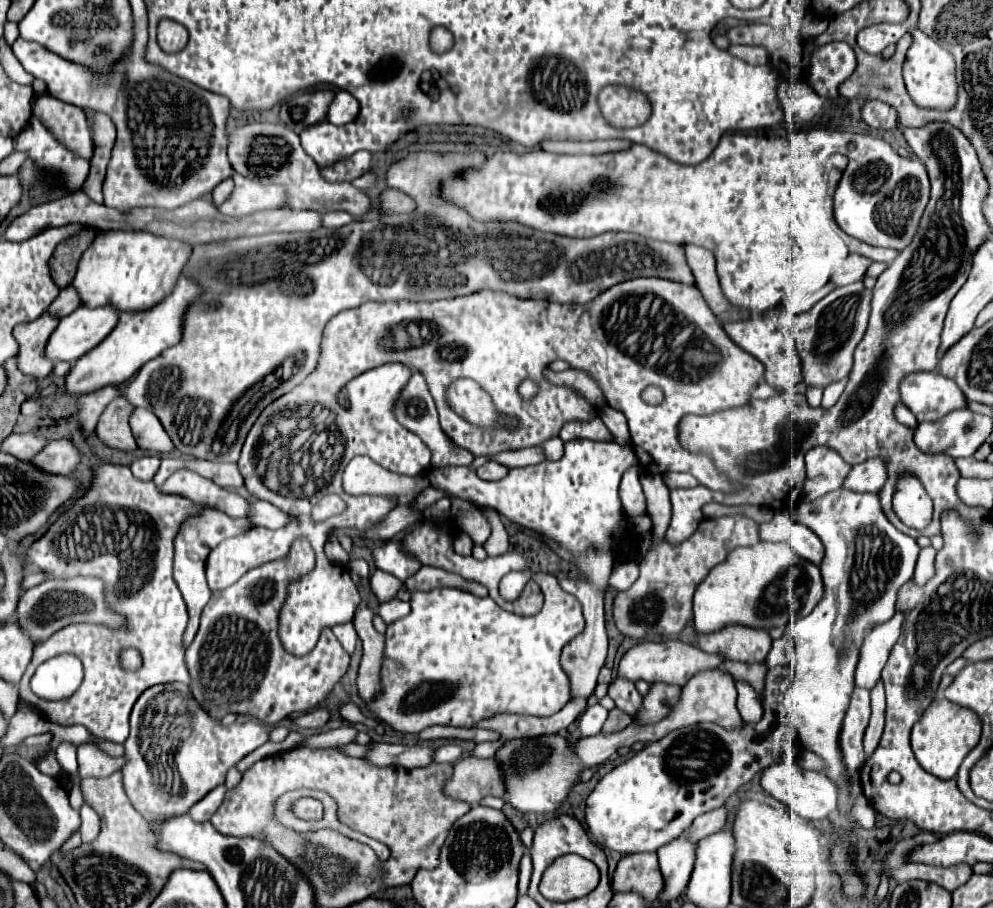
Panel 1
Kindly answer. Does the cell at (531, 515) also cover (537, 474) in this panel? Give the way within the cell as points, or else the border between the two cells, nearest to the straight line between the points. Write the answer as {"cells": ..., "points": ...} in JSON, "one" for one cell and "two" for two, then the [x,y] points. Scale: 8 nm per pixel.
{"cells":"one","points":[[537,495]]}

